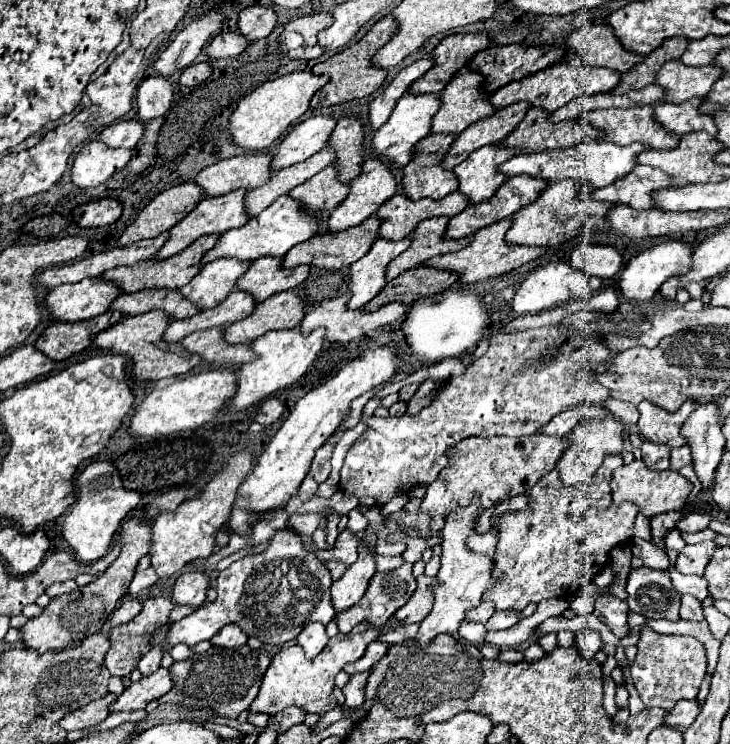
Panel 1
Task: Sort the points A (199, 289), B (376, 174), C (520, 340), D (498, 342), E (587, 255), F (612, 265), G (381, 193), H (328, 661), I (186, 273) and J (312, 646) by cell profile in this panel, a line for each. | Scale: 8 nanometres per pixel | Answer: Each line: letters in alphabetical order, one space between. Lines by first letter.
A
B G
C D
E F
H
I
J

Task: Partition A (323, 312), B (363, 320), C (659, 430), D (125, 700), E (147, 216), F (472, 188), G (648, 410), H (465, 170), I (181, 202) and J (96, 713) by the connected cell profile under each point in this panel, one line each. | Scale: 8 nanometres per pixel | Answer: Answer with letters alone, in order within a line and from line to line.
A B
C G
D
E I
F H
J

